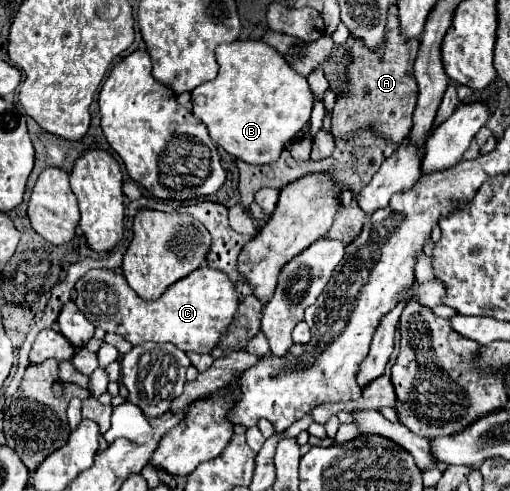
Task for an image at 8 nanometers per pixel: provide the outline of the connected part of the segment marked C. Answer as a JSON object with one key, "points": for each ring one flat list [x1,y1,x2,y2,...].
{"points":[[200,266,190,276,178,280,178,284,172,284,156,302,146,302,140,296,136,296,130,286,126,284,122,274,116,274,114,270,90,270,76,282,76,306,80,312,94,324,100,326,104,332,116,332,124,336,132,346,144,344,144,342,172,342,182,352,198,352,198,354,210,354,220,336,226,334,228,326,232,324,236,310,238,310,238,294,232,284,232,280,216,268]]}

